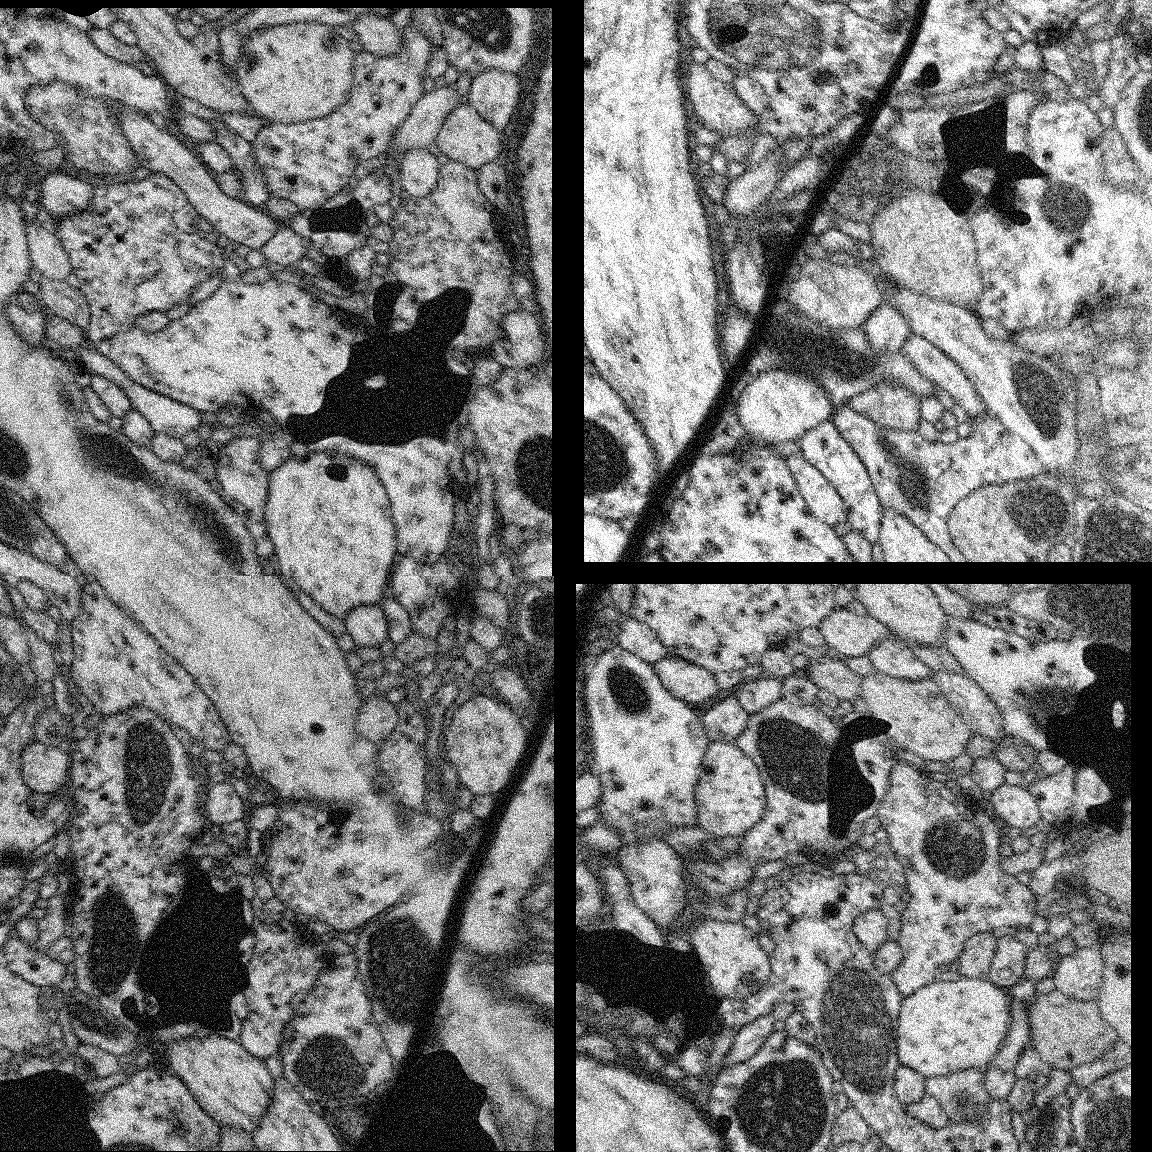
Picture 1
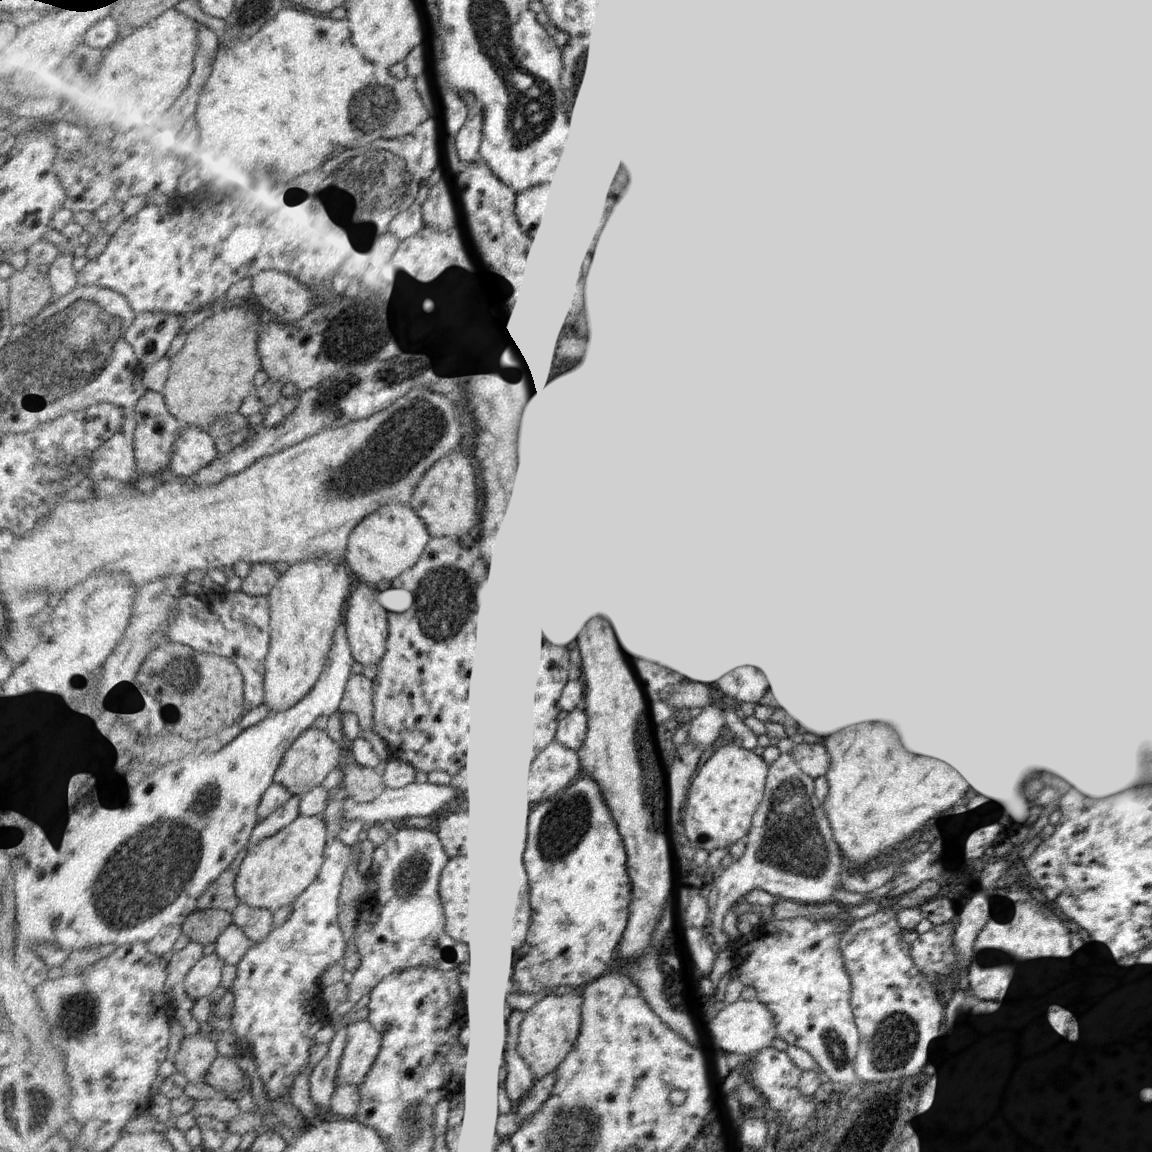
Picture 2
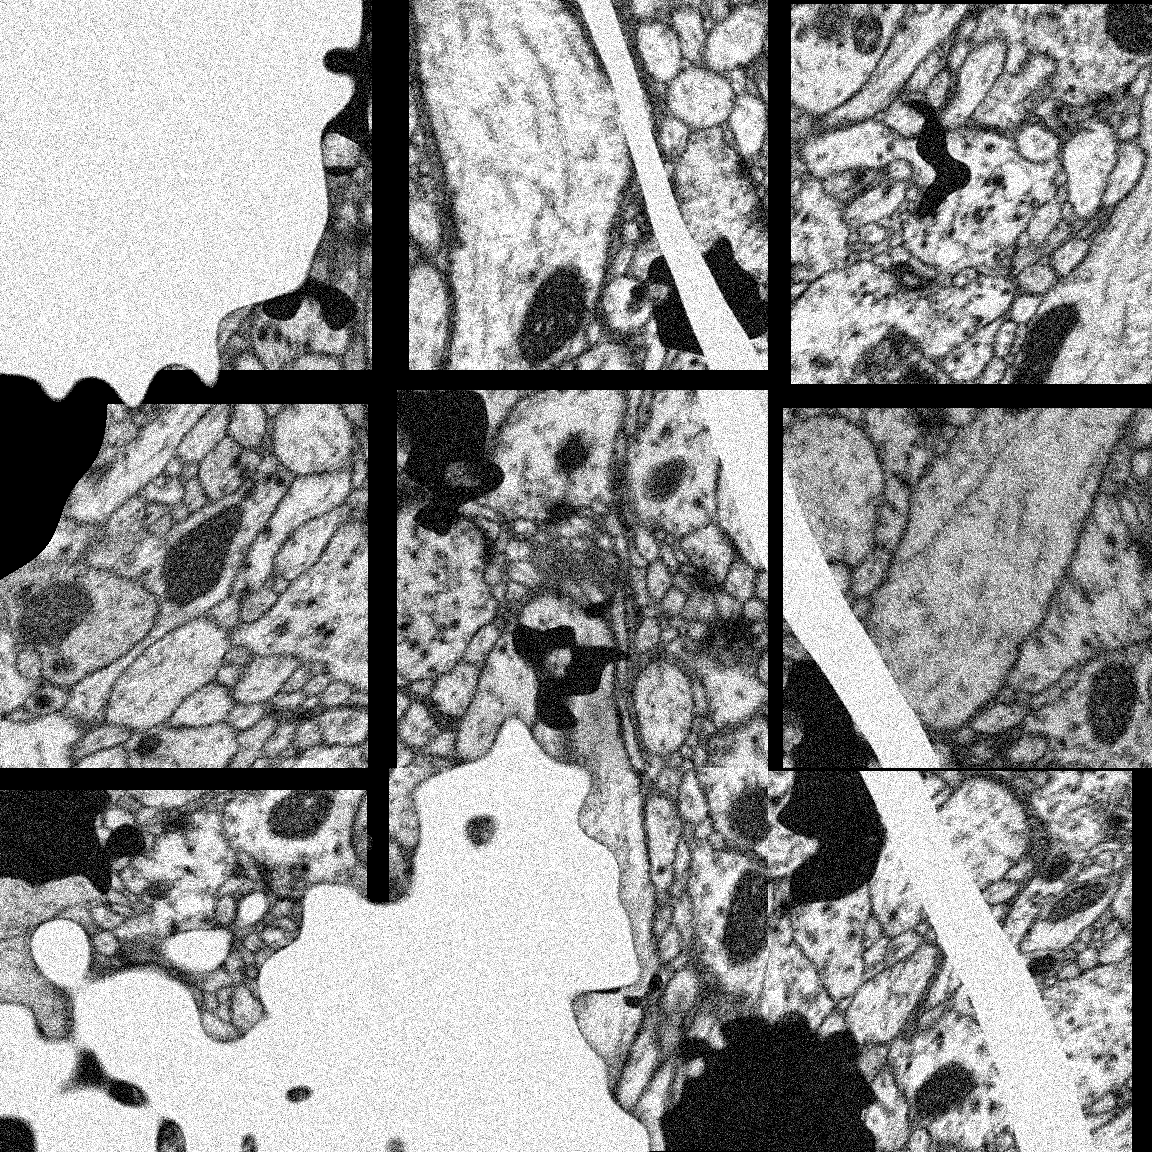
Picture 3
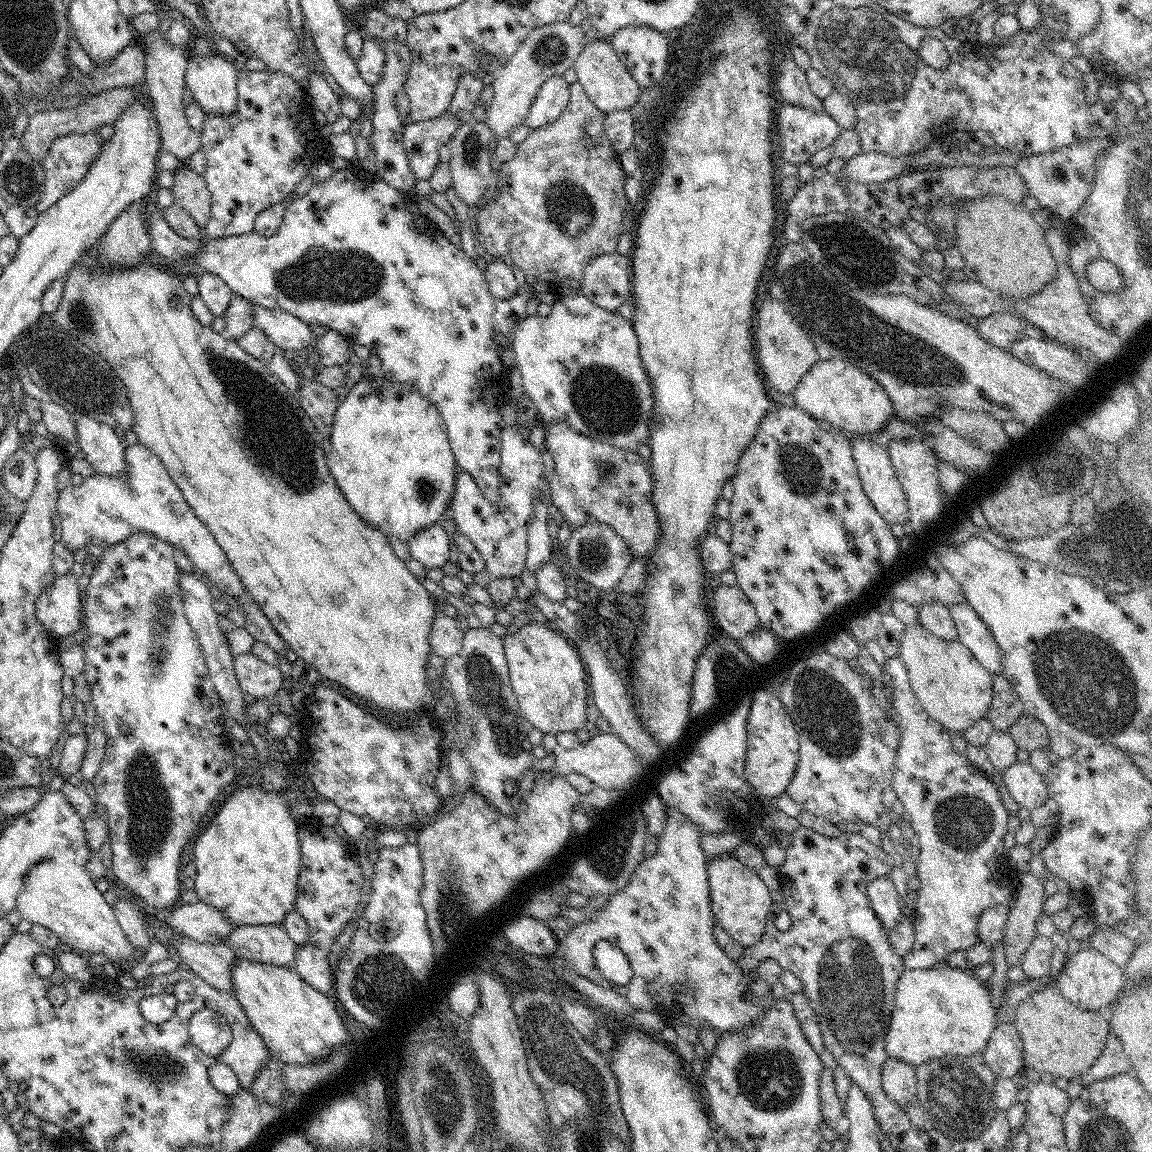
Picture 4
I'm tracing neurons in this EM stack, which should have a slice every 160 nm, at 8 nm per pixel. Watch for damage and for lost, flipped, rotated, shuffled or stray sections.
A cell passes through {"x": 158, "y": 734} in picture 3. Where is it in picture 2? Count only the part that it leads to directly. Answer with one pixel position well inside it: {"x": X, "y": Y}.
{"x": 275, "y": 872}

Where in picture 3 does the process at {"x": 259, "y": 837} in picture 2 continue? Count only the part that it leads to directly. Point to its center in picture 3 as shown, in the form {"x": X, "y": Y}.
{"x": 205, "y": 708}

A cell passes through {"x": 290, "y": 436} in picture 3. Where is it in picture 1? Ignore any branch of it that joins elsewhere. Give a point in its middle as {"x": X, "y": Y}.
{"x": 780, "y": 408}

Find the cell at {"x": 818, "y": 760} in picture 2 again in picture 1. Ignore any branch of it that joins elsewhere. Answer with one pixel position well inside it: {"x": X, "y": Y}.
{"x": 375, "y": 717}

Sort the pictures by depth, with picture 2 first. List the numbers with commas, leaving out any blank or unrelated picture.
2, 4, 1, 3

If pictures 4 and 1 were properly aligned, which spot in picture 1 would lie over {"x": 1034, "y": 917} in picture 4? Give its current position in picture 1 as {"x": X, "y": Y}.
{"x": 1021, "y": 925}

